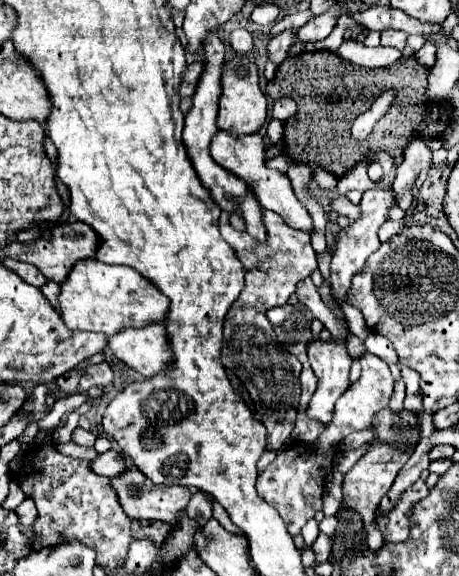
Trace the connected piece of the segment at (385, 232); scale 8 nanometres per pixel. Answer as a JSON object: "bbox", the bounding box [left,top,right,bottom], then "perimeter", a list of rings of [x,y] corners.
{"bbox":[380,220,406,242],"perimeter":[[[388,220],[380,228],[380,240],[388,242],[392,236],[402,234],[402,230],[406,230],[406,222],[404,220]]]}

